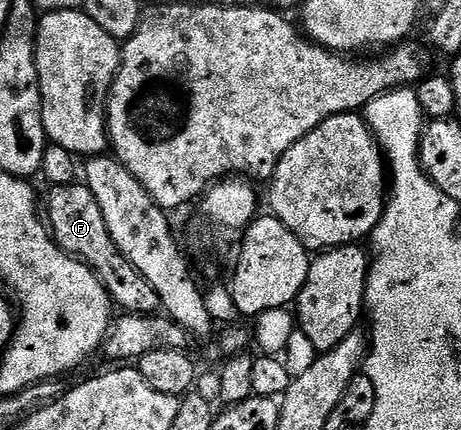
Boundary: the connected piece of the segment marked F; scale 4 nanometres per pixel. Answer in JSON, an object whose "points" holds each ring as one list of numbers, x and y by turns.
{"points":[[87,184,56,185,48,188,47,209,45,205,45,221,49,232,60,247,70,257,76,257,99,276,99,281,105,291,111,296,112,302,119,305,124,314,135,313,139,317,150,317,162,310,161,298,156,288,142,277,141,273,133,267,129,260,117,249,116,243,109,235,105,225,105,218,98,207,97,199]]}

